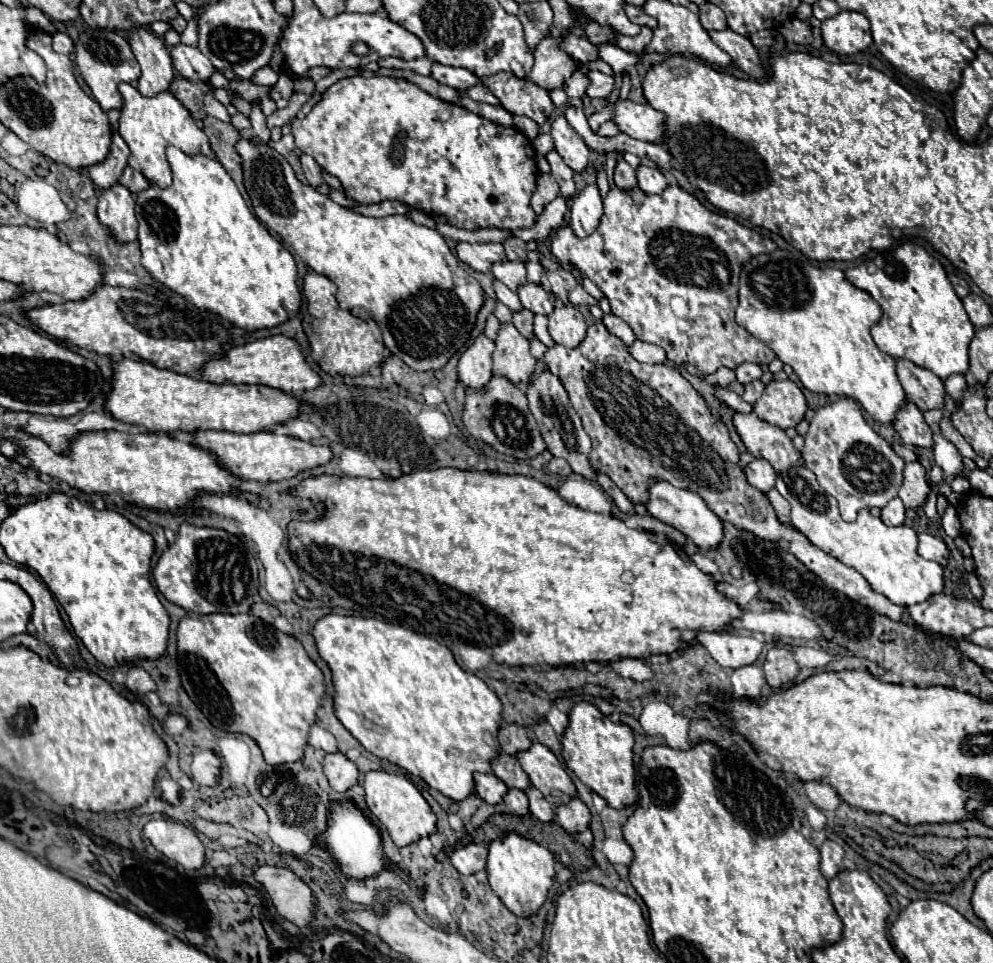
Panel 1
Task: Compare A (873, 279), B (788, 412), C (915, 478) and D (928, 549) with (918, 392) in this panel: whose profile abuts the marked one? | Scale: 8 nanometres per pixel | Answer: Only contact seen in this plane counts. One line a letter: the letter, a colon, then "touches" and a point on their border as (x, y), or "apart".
A: touches (921, 366)
B: apart
C: apart
D: apart

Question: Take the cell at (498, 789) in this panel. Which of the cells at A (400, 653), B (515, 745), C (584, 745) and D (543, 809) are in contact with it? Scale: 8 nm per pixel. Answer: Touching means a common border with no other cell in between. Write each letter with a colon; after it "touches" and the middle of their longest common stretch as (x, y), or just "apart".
A: touches (473, 779)
B: apart
C: apart
D: apart

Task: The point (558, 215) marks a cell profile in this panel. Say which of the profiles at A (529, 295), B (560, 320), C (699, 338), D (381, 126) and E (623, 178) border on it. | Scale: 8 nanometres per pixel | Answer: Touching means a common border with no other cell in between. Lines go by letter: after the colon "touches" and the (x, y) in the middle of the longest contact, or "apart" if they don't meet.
A: apart
B: apart
C: touches (557, 227)
D: touches (526, 227)
E: apart

